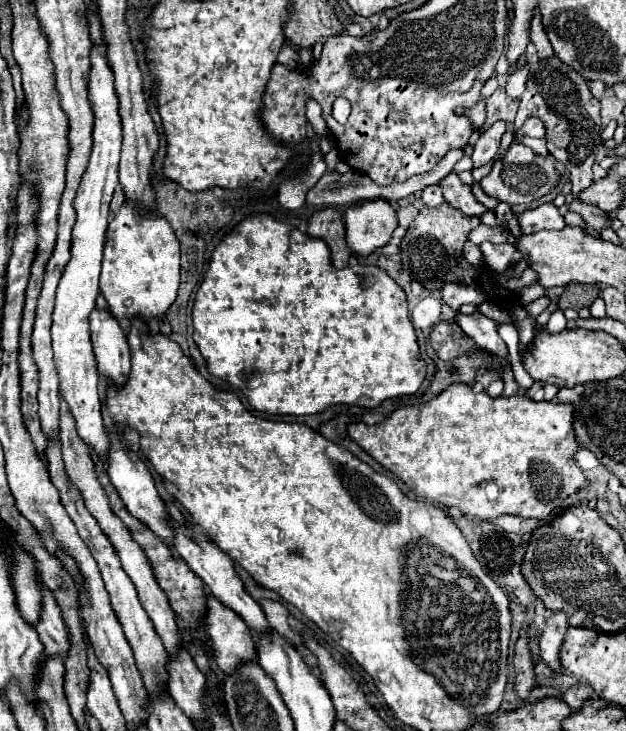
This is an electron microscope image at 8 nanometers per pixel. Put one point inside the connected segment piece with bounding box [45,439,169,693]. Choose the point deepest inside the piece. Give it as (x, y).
(151, 657)

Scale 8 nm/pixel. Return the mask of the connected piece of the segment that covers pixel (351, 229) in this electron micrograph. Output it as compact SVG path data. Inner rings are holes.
M357 201L345 211L345 239L355 255L371 255L385 247L397 227L395 209L383 201Z

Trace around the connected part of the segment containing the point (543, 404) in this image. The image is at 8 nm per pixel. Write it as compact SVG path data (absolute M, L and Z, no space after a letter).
M457 383L457 385L449 385L441 395L437 395L435 399L431 399L429 403L423 405L415 405L413 411L411 407L401 407L397 409L391 417L387 417L383 423L379 425L365 425L365 423L355 423L349 425L349 437L359 443L377 463L381 463L385 469L389 469L391 473L395 473L417 497L427 499L431 503L439 503L445 507L459 507L463 511L463 515L473 515L479 519L495 519L501 515L521 515L521 517L531 517L531 519L547 519L557 507L563 505L563 501L589 485L585 473L577 467L575 463L575 451L579 449L579 443L575 439L575 431L573 431L573 407L569 403L551 403L551 401L533 401L529 397L523 395L513 395L513 397L489 397L485 391L475 393L469 385L465 383Z

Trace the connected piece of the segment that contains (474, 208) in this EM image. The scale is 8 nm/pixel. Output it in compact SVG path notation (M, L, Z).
M449 173L447 177L443 177L439 185L443 187L445 201L449 205L457 207L459 211L463 211L467 215L481 215L485 211L485 205L475 199L471 187L461 183L461 179L455 173Z

